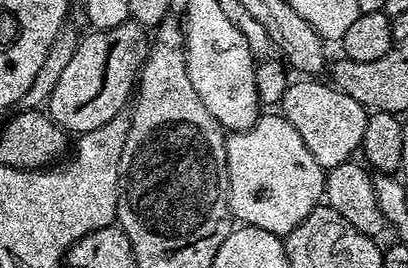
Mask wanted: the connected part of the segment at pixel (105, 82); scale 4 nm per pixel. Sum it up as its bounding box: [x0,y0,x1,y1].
[45,19,149,134]

